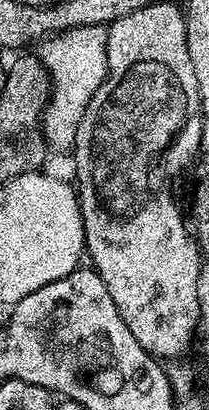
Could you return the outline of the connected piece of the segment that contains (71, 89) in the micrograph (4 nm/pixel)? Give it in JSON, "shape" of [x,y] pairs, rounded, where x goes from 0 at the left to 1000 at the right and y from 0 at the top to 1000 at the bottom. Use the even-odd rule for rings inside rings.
{"shape":[[[378,63],[316,73],[187,105],[191,154],[230,168],[249,217],[230,224],[230,251],[191,290],[225,363],[340,368],[364,354],[373,302],[498,188],[517,183],[517,63]]]}

